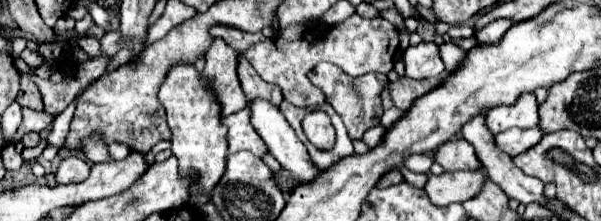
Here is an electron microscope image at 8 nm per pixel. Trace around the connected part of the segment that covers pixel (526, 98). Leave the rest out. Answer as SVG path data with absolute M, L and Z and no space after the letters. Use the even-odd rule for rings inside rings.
M522 93L514 105L498 105L490 109L486 117L488 129L492 129L494 135L510 127L530 129L530 127L536 127L538 121L540 117L538 117L538 103L534 93Z

